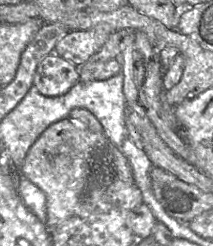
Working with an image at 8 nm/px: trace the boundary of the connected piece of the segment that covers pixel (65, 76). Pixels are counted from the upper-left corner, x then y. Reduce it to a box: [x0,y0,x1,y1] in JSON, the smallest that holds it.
[33,52,78,97]

